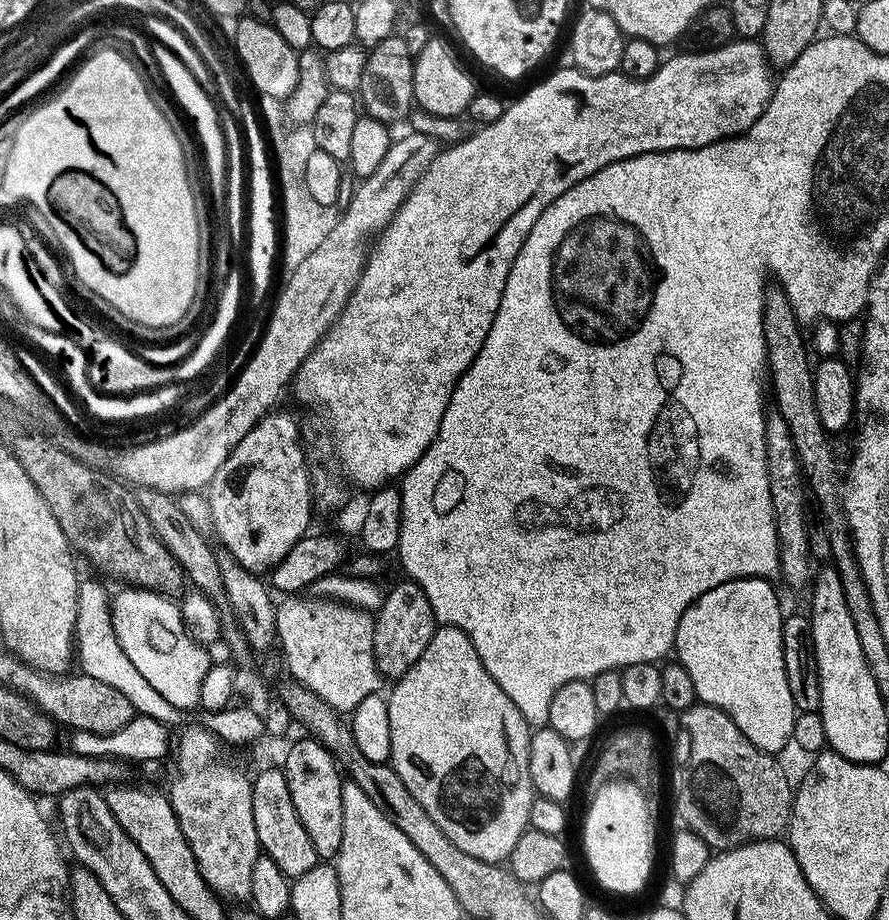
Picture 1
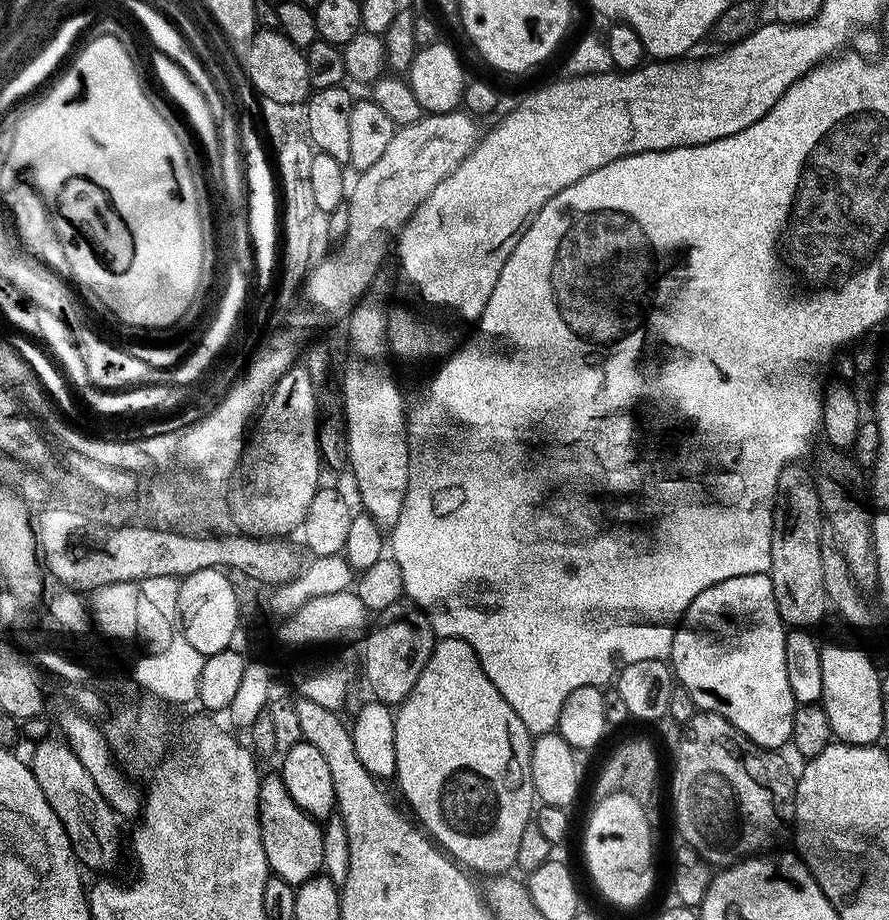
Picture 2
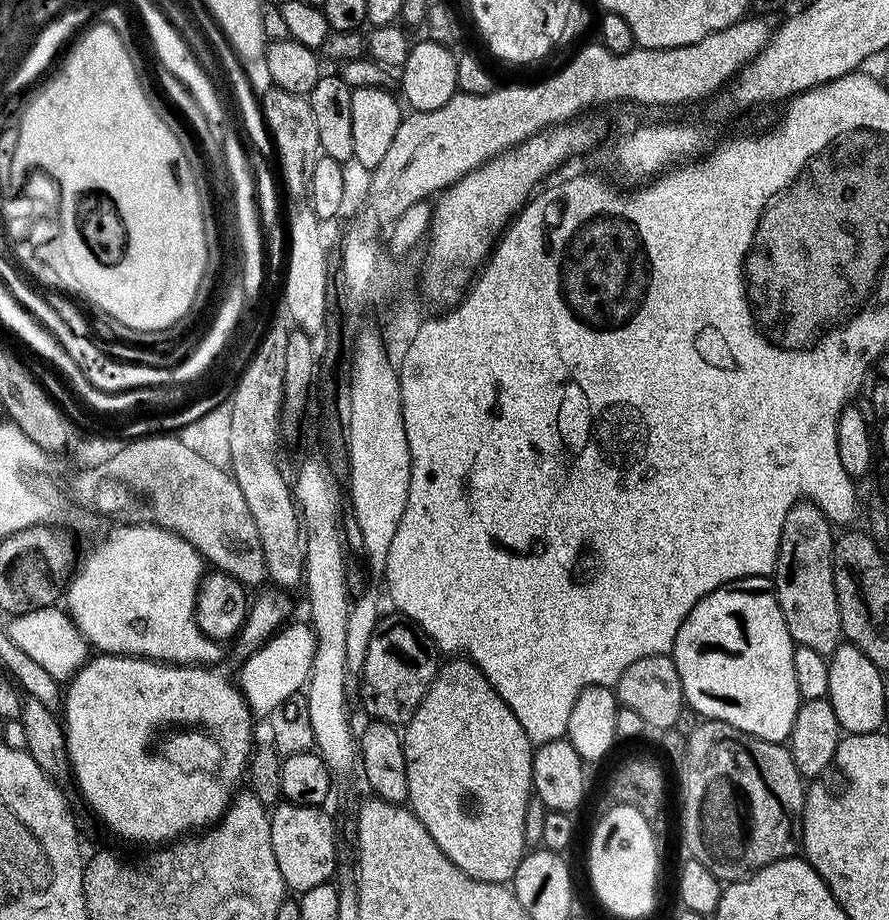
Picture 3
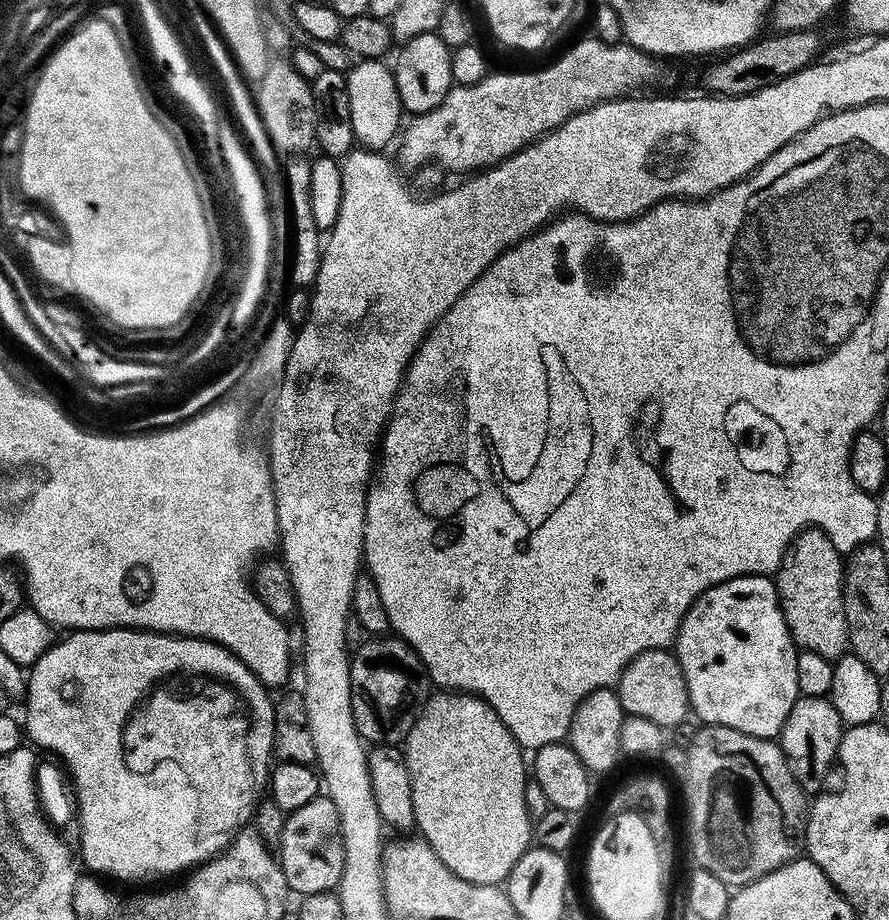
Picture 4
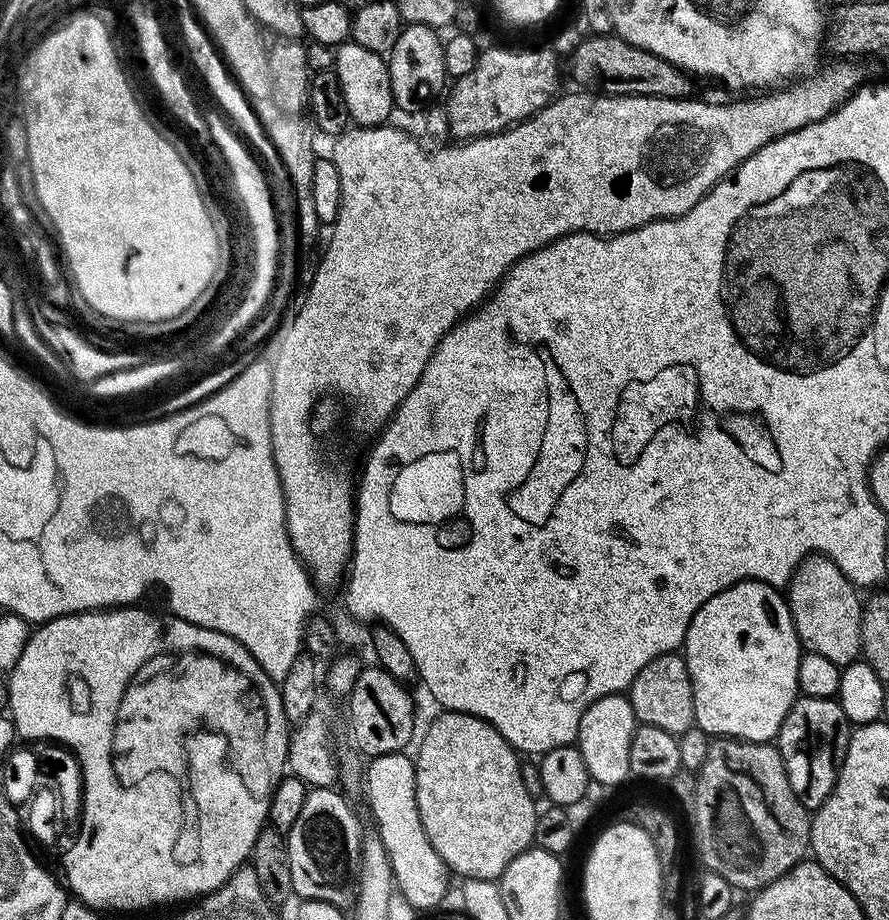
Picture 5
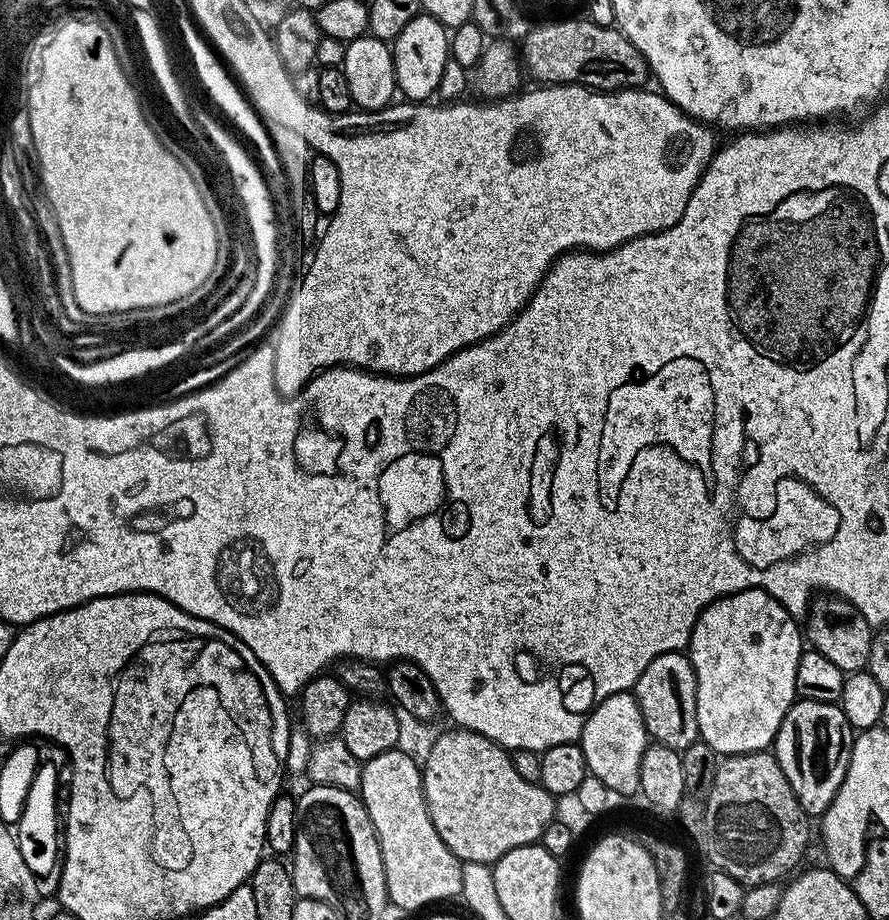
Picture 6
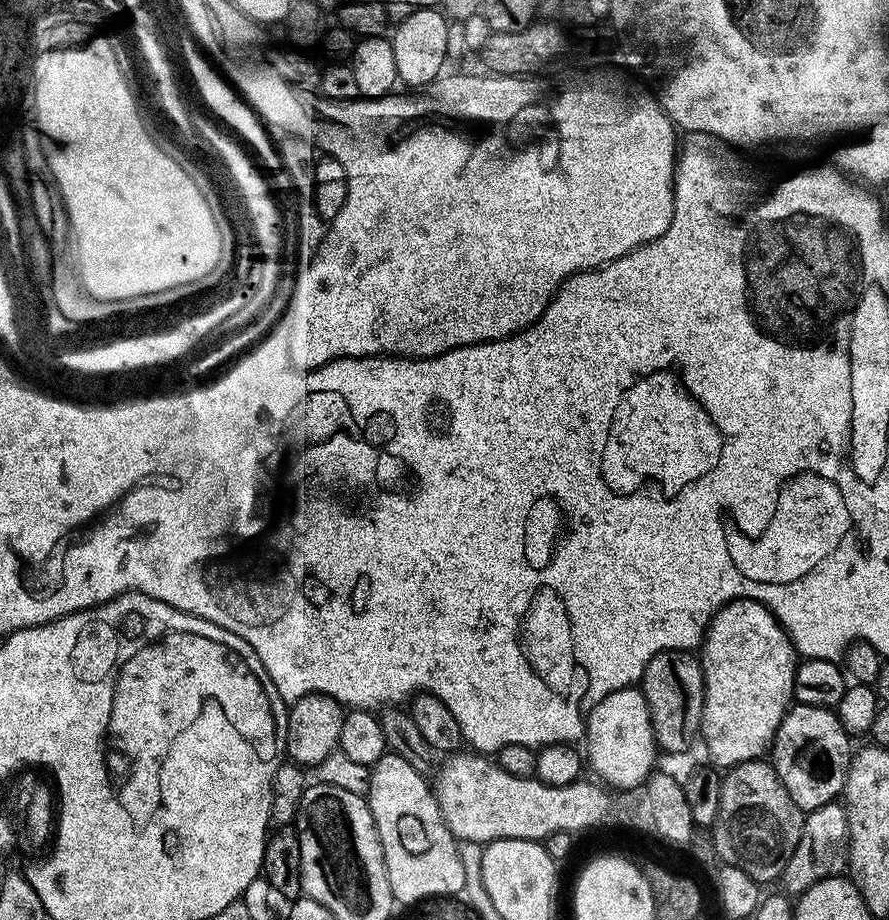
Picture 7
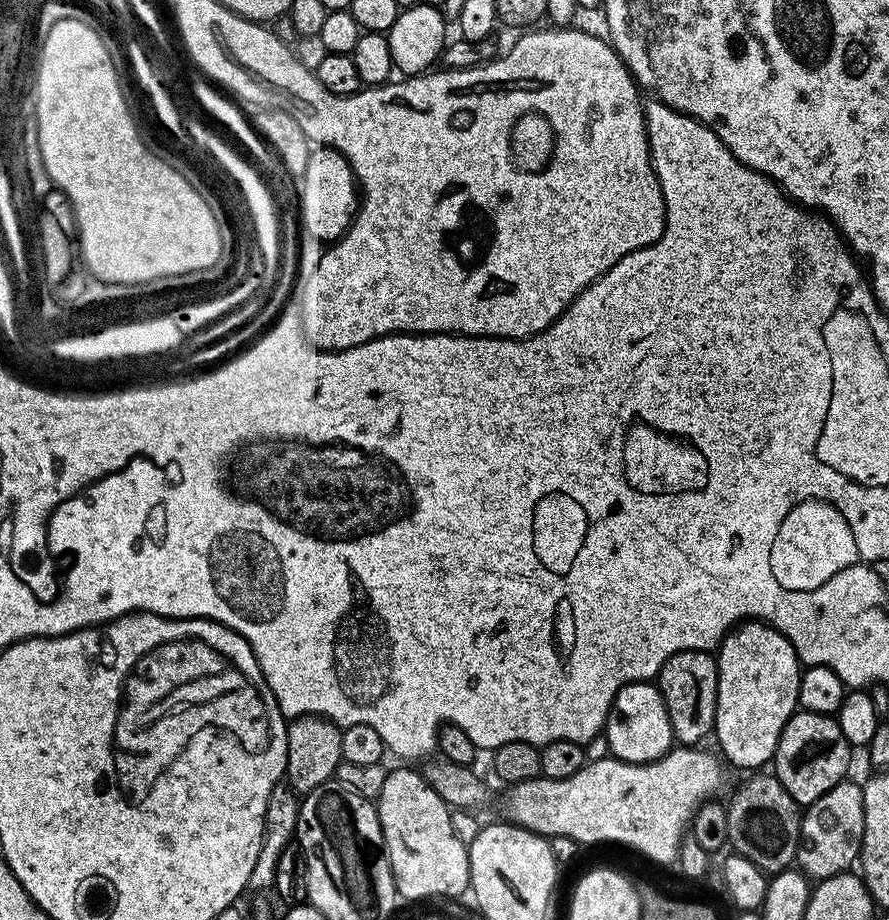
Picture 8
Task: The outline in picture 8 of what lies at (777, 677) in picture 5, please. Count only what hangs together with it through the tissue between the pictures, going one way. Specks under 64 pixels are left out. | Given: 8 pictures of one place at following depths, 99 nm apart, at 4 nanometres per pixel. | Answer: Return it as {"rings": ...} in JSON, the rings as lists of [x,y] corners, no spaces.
{"rings":[[[744,622],[739,626],[732,629],[731,632],[725,636],[724,640],[719,646],[718,651],[715,653],[716,665],[720,671],[720,701],[716,707],[716,726],[714,729],[714,740],[720,743],[720,748],[724,751],[723,759],[733,764],[736,768],[752,768],[748,770],[760,770],[764,763],[771,761],[776,754],[776,747],[780,741],[780,735],[782,730],[786,726],[786,722],[791,718],[793,712],[797,711],[800,699],[798,698],[798,686],[800,685],[800,674],[802,671],[802,665],[796,656],[794,646],[783,634],[776,628],[770,627],[770,625],[763,622]]]}

